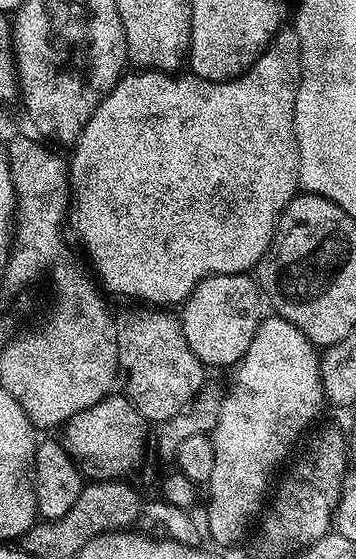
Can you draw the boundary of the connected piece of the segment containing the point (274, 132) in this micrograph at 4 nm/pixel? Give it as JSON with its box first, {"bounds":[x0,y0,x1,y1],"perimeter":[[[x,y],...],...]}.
{"bounds":[67,28,301,307],"perimeter":[[[296,28],[282,29],[262,51],[257,62],[231,81],[208,81],[192,75],[176,77],[160,71],[126,72],[116,87],[101,100],[87,127],[83,127],[72,146],[73,158],[70,156],[67,161],[71,190],[71,225],[77,228],[77,233],[101,276],[100,284],[113,293],[127,293],[143,300],[140,302],[152,303],[157,307],[180,306],[203,278],[211,277],[214,273],[248,274],[273,244],[277,219],[289,200],[299,192],[299,151],[297,136],[293,130],[295,95],[301,82],[301,48]]]}

